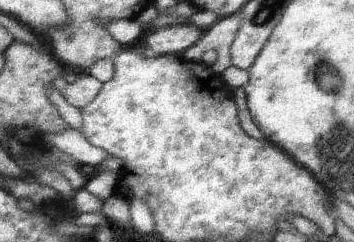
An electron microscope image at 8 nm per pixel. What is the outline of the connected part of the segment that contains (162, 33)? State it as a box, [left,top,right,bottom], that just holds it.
[143,22,205,56]

